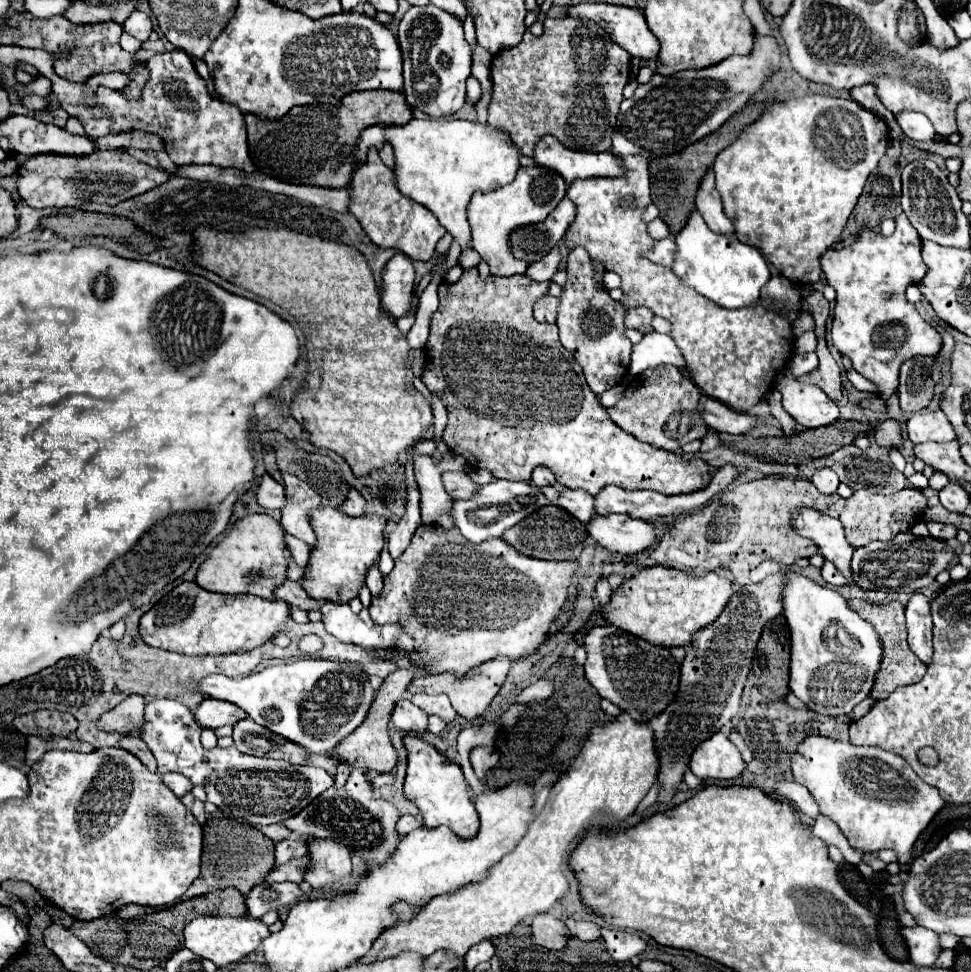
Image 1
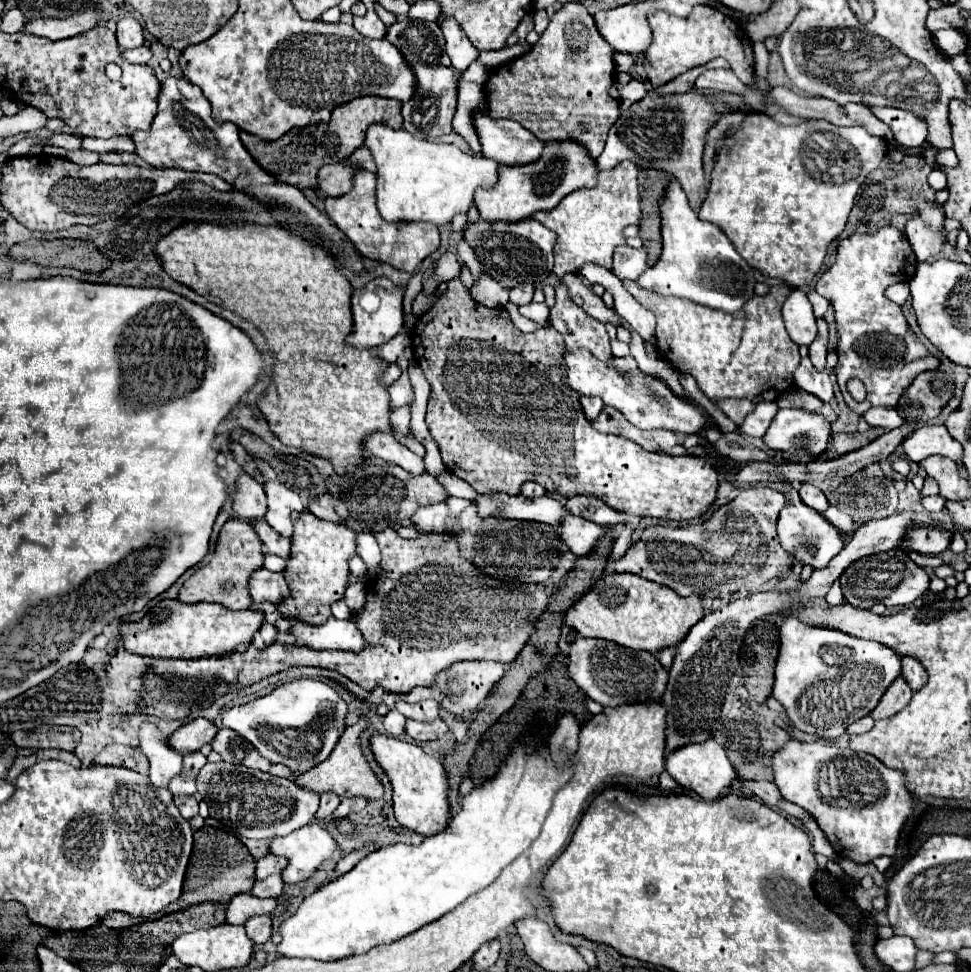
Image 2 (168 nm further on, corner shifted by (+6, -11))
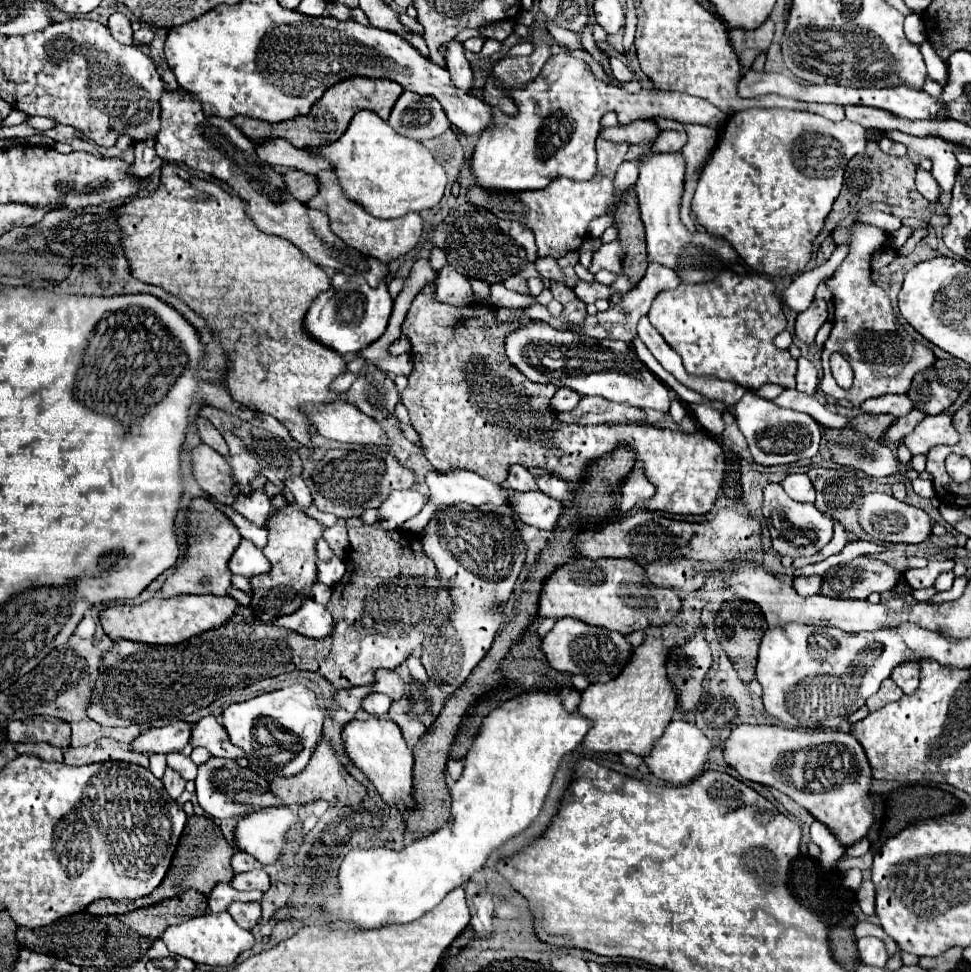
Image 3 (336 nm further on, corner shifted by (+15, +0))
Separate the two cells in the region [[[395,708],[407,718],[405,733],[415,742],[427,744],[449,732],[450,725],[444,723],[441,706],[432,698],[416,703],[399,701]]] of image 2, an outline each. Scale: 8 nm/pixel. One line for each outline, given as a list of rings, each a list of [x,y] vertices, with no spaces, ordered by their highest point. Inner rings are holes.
[[[432,698],[424,699],[416,703],[399,701],[395,705],[395,708],[407,719],[417,720],[419,722],[429,723],[438,717],[442,717],[441,706]]]
[[[438,717],[436,720],[427,722],[419,722],[417,720],[407,719],[406,734],[415,742],[429,743],[438,740],[443,734],[449,732],[450,725],[444,723],[444,718]]]

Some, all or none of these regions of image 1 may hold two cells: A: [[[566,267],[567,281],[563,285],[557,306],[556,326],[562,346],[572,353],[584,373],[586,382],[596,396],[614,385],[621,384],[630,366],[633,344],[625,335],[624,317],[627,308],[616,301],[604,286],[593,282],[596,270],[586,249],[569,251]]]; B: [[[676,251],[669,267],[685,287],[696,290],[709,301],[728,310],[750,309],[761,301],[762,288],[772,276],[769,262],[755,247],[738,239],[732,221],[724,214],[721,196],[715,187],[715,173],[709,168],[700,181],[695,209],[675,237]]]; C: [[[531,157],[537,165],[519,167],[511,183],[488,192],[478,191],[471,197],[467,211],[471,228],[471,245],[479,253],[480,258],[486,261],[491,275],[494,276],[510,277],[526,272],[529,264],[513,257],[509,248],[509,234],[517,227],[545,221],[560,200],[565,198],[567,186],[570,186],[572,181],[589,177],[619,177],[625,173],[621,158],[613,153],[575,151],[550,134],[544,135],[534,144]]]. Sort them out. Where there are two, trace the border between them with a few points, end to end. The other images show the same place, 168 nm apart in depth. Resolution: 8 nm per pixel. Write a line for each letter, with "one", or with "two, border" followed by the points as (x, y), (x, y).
A: one
B: two, border (695, 209), (699, 212), (703, 221), (716, 232), (734, 232)
C: two, border (537, 164), (553, 168), (567, 185)

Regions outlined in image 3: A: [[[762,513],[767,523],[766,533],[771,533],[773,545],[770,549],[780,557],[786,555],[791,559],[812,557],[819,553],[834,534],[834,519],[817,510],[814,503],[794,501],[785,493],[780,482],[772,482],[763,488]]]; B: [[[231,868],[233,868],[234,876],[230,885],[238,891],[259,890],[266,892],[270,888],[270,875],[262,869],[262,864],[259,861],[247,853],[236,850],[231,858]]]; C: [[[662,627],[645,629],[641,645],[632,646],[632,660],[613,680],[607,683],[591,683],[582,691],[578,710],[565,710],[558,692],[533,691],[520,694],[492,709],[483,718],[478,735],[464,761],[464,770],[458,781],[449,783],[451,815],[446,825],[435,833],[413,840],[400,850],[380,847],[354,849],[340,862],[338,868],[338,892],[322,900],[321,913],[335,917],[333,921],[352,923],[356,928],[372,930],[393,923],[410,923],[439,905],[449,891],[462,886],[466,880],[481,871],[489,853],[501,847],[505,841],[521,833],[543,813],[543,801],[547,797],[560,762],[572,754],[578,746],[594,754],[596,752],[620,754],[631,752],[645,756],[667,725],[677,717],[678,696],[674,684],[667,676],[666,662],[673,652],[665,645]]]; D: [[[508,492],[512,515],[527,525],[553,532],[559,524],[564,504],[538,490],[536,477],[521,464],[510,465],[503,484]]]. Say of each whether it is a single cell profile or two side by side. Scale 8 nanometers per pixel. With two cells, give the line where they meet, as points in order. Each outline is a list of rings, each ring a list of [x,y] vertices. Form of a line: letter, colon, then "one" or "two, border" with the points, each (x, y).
A: one
B: two, border (261, 867), (255, 866), (249, 870), (234, 874)
C: two, border (577, 711), (586, 716), (592, 723), (584, 735), (581, 744)
D: two, border (506, 487), (513, 491), (537, 490)

